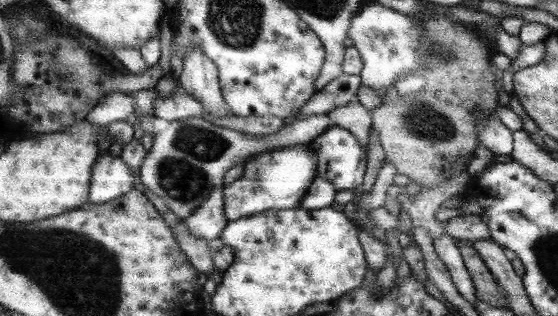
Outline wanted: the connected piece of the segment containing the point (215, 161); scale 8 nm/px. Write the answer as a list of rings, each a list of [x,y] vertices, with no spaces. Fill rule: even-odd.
[[[326,114],[307,115],[301,120],[295,120],[291,124],[281,127],[279,131],[271,133],[271,135],[257,137],[245,137],[241,133],[224,129],[212,125],[205,118],[185,117],[179,121],[170,122],[163,131],[159,131],[153,137],[153,145],[147,151],[143,161],[139,164],[139,180],[144,190],[150,191],[161,199],[161,203],[171,209],[173,215],[180,219],[185,219],[207,199],[207,196],[224,184],[223,177],[229,172],[231,167],[237,164],[245,164],[254,156],[259,156],[267,152],[267,150],[275,150],[275,148],[285,148],[285,146],[302,145],[313,142],[319,135],[323,135],[325,129],[331,129],[333,126],[331,120],[327,118]]]

